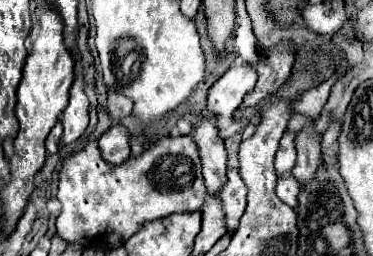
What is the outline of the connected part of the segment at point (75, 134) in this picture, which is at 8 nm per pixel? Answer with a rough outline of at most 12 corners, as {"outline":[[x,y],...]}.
{"outline":[[82,69],[70,89],[60,121],[62,143],[74,143],[88,127]]}

